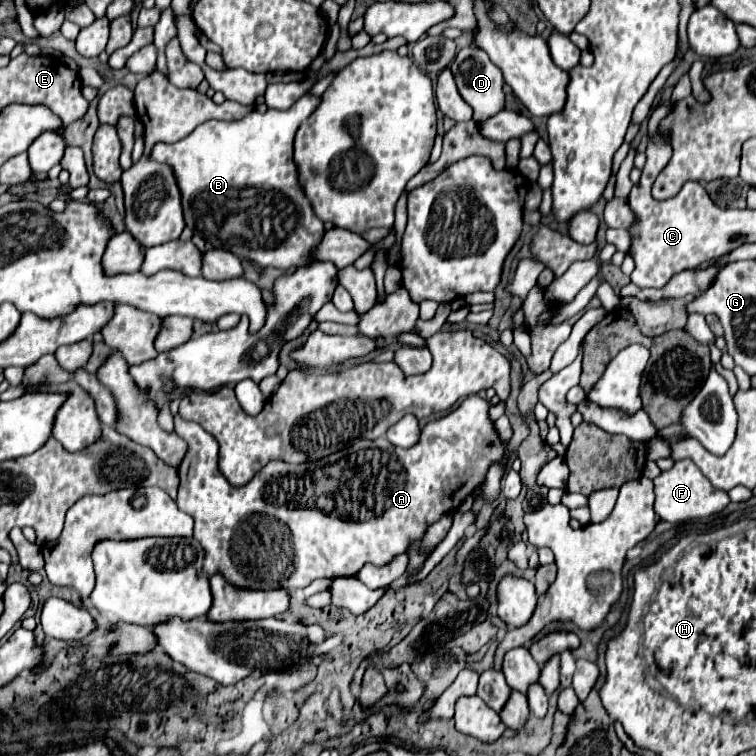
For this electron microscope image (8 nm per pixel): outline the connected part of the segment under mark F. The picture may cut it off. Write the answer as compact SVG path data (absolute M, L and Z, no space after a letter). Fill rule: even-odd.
M691 459L675 461L669 471L663 471L653 479L655 485L655 513L659 519L669 523L681 523L695 517L709 517L711 513L719 513L727 507L729 495L723 489L711 487L709 479L691 463Z

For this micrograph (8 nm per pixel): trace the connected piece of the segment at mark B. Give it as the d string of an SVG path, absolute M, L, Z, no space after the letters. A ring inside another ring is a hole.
M307 93L285 111L267 109L265 113L251 111L251 115L235 121L205 121L177 143L157 143L153 147L153 159L173 167L183 195L187 227L193 233L199 229L203 239L207 239L213 247L227 249L239 259L253 259L261 267L287 271L311 263L311 249L323 239L325 229L323 221L315 215L311 201L303 195L293 159L293 139L295 131L315 111L317 103L321 103L321 97Z

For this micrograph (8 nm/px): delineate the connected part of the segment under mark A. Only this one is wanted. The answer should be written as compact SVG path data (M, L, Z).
M471 395L449 415L427 423L421 429L419 441L409 449L393 447L383 437L373 441L359 439L343 451L315 463L295 465L271 461L243 487L229 485L219 471L217 441L203 431L203 427L175 413L175 433L189 443L187 457L179 467L181 487L177 505L195 519L193 537L205 549L205 573L211 577L219 571L231 585L245 589L301 589L319 577L353 577L367 563L375 567L387 565L405 551L409 539L423 537L427 527L435 523L441 513L459 507L461 501L485 481L485 473L493 461L509 457L507 445L499 439L487 409L489 401Z

